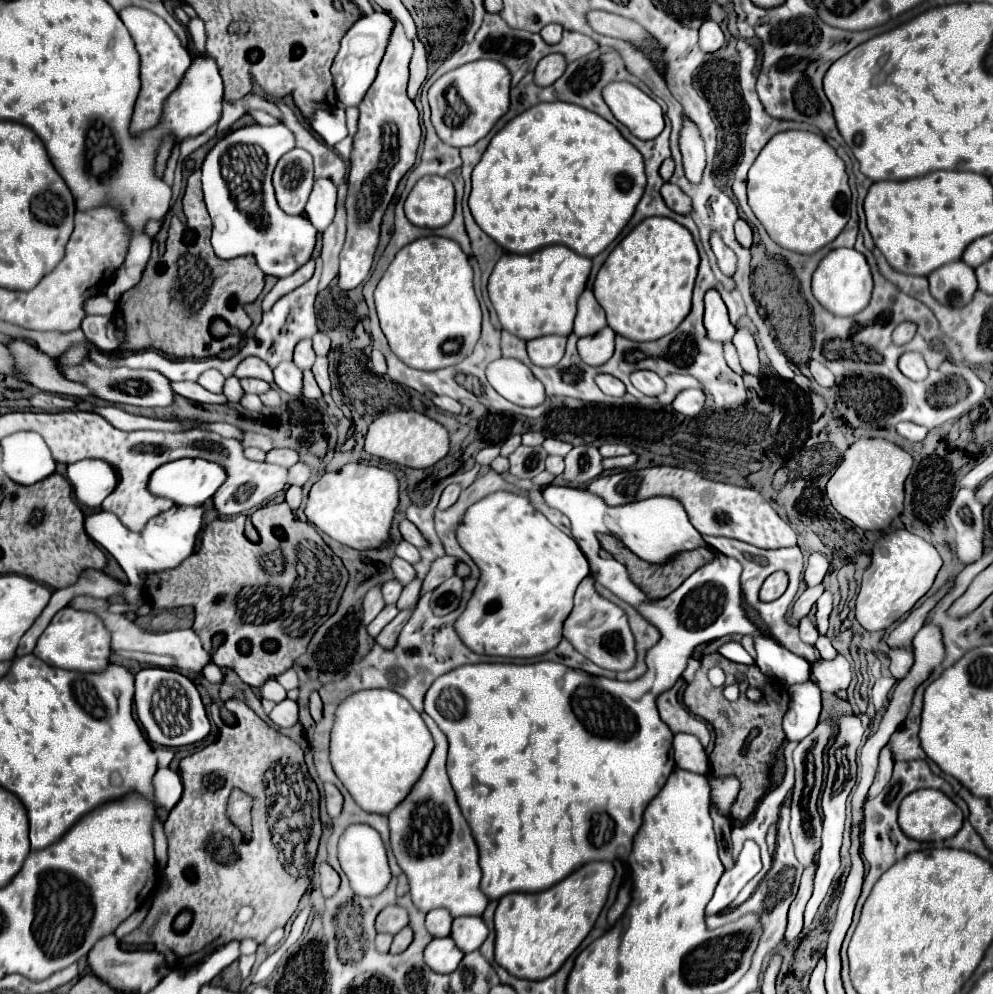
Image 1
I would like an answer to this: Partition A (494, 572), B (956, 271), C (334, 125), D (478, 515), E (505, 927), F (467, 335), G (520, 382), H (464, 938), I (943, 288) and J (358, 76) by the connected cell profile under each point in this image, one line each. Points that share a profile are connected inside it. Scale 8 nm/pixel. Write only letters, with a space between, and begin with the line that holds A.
A D
B I
C
E
F
G
H
J

